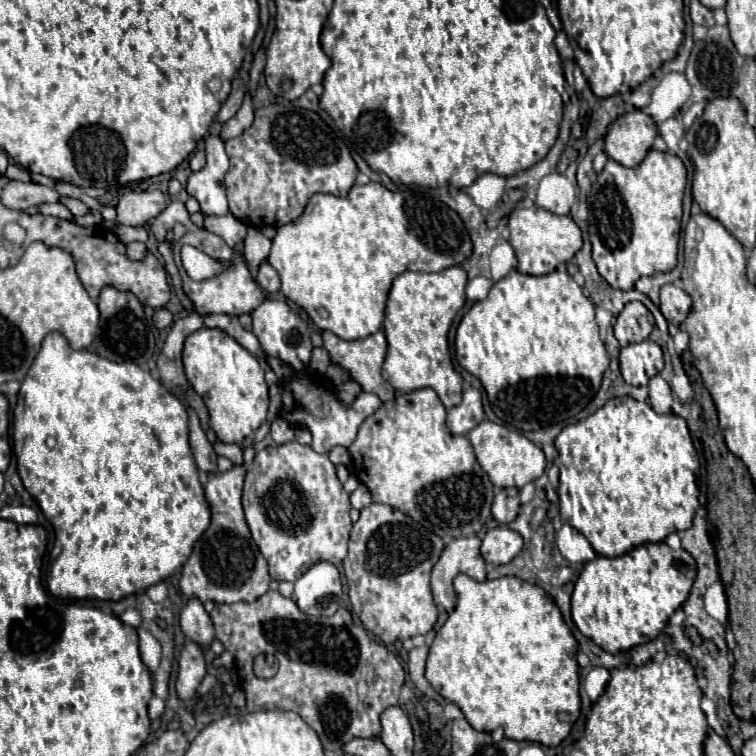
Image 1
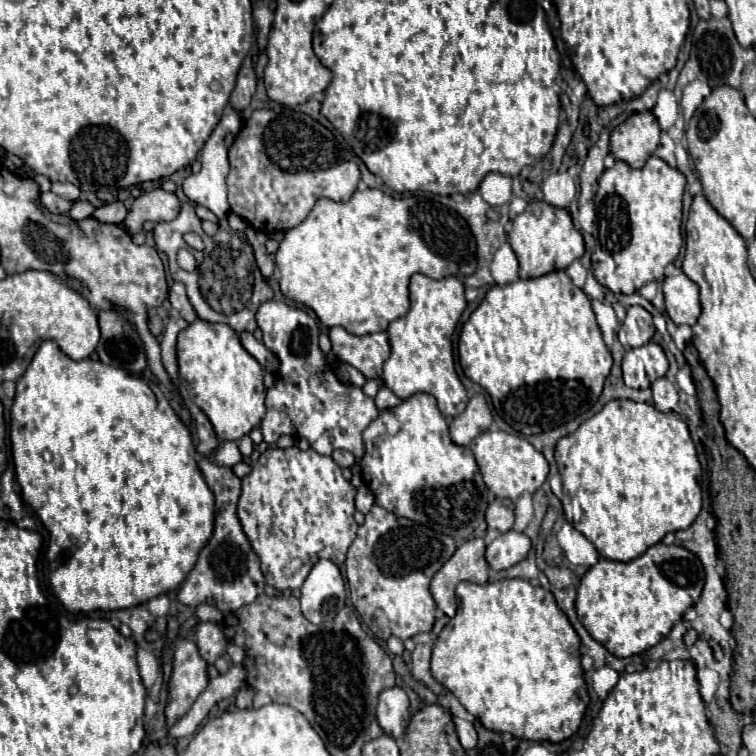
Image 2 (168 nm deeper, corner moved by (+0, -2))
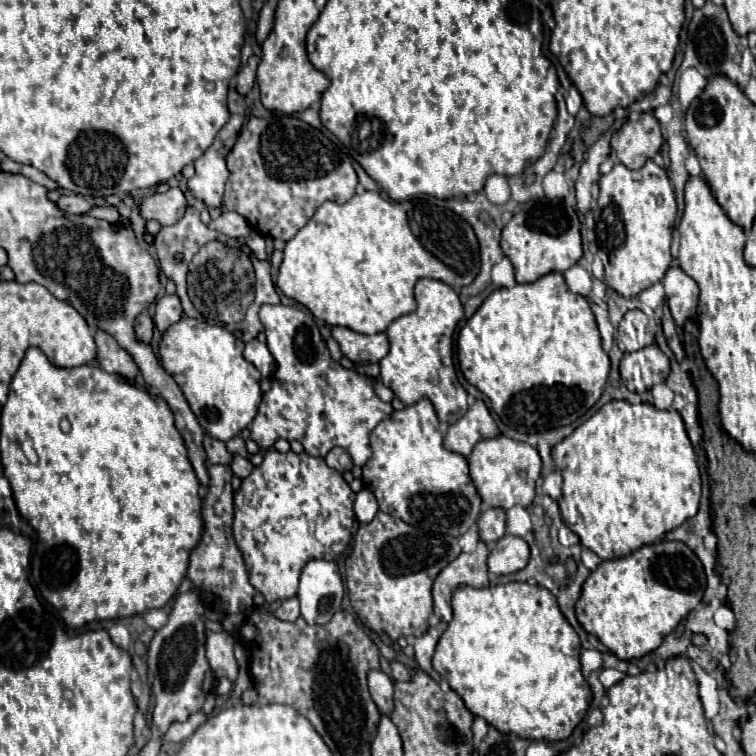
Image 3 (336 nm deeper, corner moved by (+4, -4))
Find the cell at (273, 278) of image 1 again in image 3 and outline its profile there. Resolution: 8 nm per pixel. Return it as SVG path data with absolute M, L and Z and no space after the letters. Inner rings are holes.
M252 230L252 234L246 238L246 246L252 250L252 254L258 258L258 260L266 260L266 248L264 248L264 238L260 232Z

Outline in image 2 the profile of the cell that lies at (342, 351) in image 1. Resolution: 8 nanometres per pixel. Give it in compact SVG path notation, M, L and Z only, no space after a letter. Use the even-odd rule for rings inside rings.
M342 326L330 328L332 350L336 356L358 368L366 378L380 378L384 360L390 356L390 344L386 332L354 336Z

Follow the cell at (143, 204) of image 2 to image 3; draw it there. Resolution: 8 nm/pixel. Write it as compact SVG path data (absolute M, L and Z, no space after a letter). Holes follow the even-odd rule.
M170 188L166 194L152 194L142 200L140 214L144 220L158 220L162 226L176 224L186 210L186 198L180 188Z

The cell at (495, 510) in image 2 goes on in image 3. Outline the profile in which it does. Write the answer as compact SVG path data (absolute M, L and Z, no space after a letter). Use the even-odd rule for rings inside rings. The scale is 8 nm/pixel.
M490 508L478 518L480 538L484 542L498 542L506 530L506 512L502 508Z

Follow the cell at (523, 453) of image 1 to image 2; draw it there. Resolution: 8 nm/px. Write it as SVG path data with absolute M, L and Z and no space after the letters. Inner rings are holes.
M492 428L482 432L482 436L476 436L468 448L474 452L486 488L496 498L510 498L516 502L526 492L534 494L548 476L546 458L523 435Z

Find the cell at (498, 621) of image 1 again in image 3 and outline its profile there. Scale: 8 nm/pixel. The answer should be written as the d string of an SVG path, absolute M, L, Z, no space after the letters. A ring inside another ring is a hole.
M508 582L488 588L458 586L452 596L454 618L438 640L432 658L434 670L448 680L466 708L502 732L514 732L528 740L566 740L584 718L592 692L580 668L580 638L560 612L556 598L528 582Z

